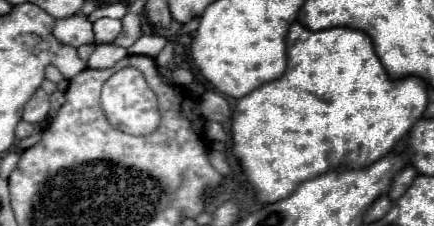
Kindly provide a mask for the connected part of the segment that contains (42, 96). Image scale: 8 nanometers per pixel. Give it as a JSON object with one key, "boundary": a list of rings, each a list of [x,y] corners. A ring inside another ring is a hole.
{"boundary":[[[37,89],[35,95],[27,101],[23,111],[23,121],[27,123],[39,123],[49,113],[49,95],[43,89]]]}

